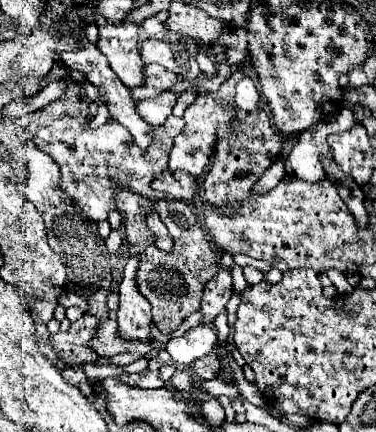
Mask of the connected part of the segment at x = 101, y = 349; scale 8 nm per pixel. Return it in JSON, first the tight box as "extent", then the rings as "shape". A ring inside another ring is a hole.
{"extent":[92,320,154,356],"shape":[[[102,320],[100,322],[100,334],[96,334],[92,348],[100,354],[100,356],[114,356],[114,354],[122,354],[122,352],[132,352],[132,354],[152,354],[154,346],[150,340],[128,340],[128,338],[120,338],[118,334],[118,326],[114,320]]]}

